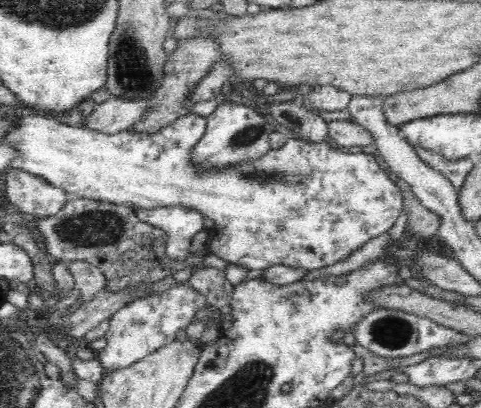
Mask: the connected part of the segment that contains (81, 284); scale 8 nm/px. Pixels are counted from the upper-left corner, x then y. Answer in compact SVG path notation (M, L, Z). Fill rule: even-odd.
M71 261L70 269L75 281L73 291L76 291L76 298L81 299L81 303L91 301L97 293L105 290L108 282L98 267L82 261Z

